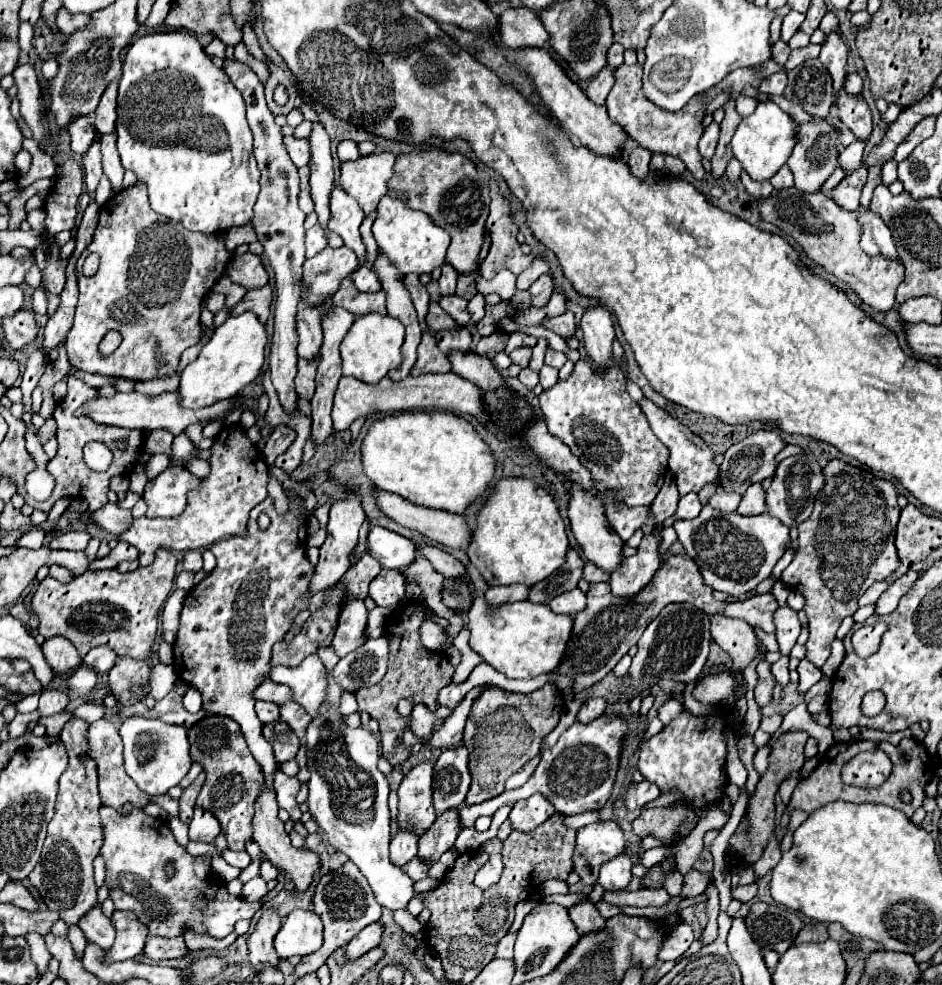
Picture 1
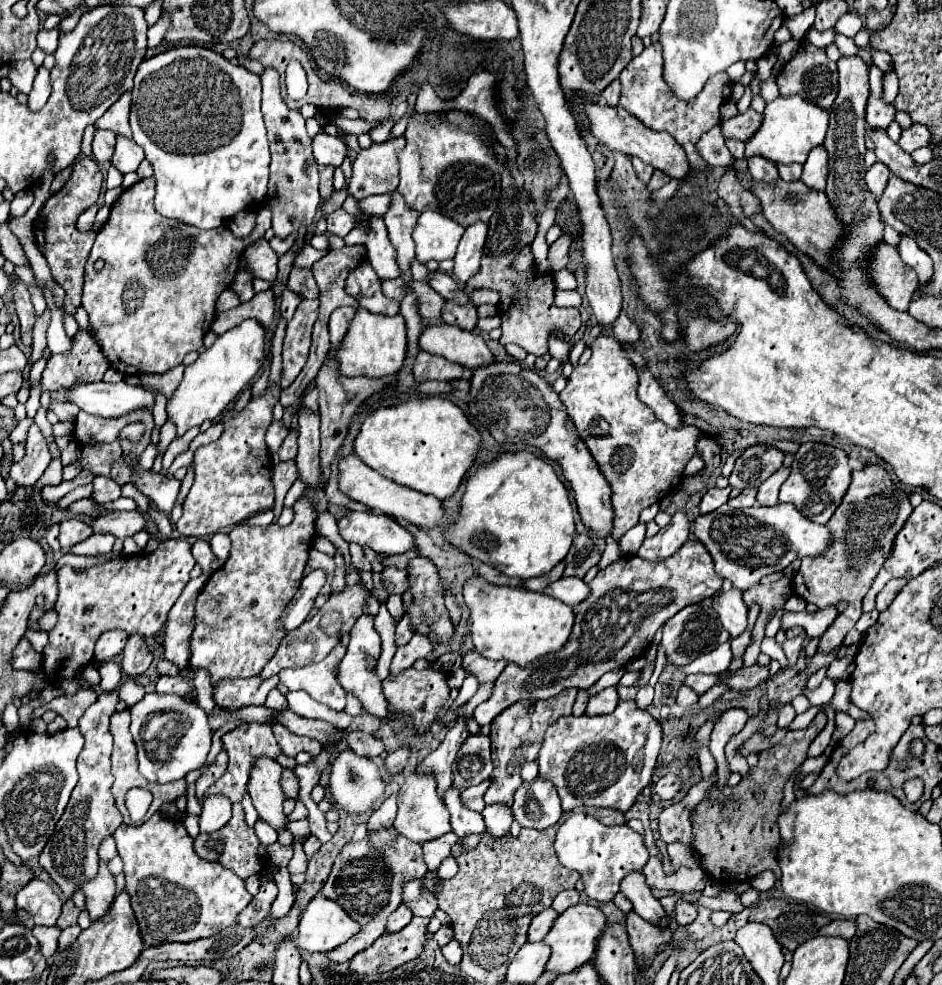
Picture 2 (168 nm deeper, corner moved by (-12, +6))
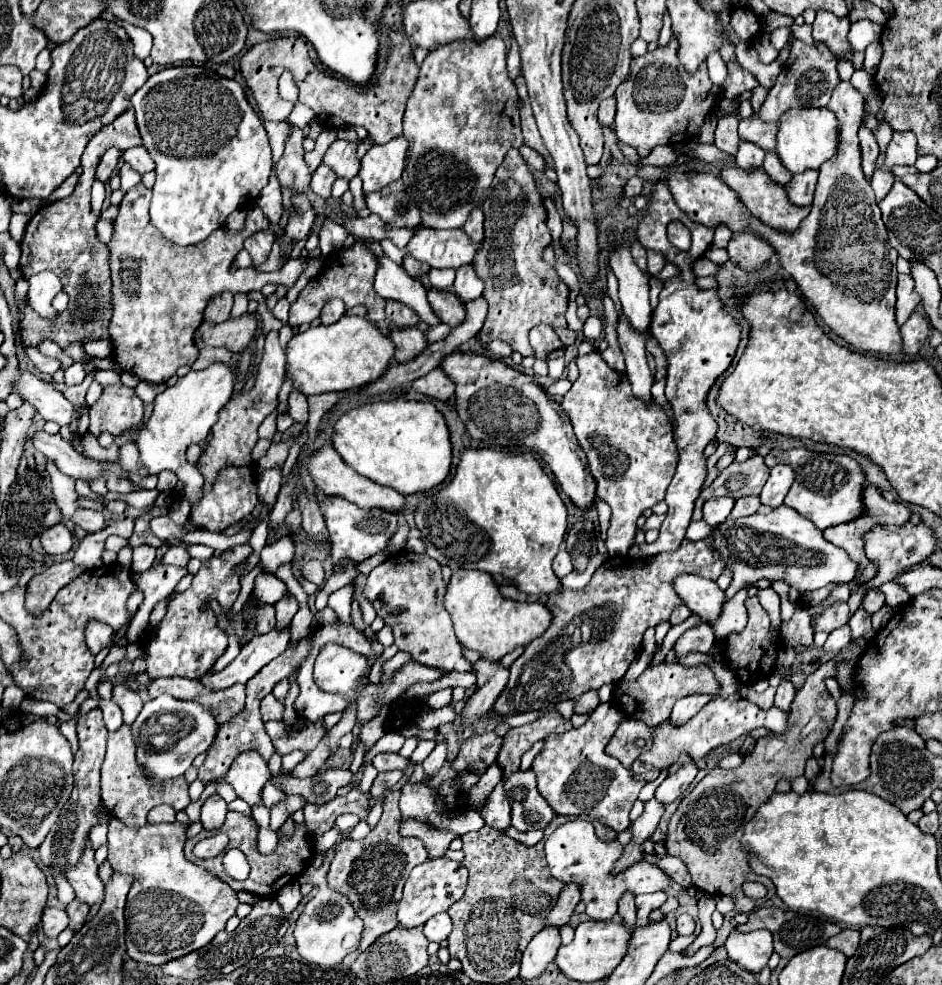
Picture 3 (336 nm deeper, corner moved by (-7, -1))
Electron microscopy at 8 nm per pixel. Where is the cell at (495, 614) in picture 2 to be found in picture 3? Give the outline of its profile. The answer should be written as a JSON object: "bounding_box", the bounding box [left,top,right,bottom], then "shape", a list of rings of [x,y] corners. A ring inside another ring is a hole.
{"bounding_box":[445,571,551,661],"shape":[[[455,571],[447,585],[445,609],[455,623],[457,639],[487,661],[499,661],[513,649],[527,647],[535,637],[541,637],[547,631],[547,625],[551,625],[551,611],[543,603],[505,599],[489,573],[483,571]]]}

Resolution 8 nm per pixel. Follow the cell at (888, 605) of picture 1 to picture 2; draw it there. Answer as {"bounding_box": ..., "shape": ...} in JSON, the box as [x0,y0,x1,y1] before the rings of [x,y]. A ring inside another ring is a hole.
{"bounding_box":[876,578,906,612],"shape":[[[894,578],[894,580],[890,580],[890,582],[878,592],[878,596],[876,596],[876,610],[878,610],[878,612],[886,610],[886,608],[892,604],[892,600],[896,598],[896,594],[902,590],[904,582],[906,582],[906,578]]]}

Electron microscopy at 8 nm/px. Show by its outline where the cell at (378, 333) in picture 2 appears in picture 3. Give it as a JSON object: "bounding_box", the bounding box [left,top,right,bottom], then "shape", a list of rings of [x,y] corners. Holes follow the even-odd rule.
{"bounding_box":[287,315,393,395],"shape":[[[343,315],[329,327],[309,327],[289,341],[287,373],[293,377],[293,387],[299,387],[305,395],[347,391],[381,379],[393,357],[391,339],[375,323],[357,315]]]}

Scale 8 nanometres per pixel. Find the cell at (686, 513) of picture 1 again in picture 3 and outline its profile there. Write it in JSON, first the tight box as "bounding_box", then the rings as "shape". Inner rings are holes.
{"bounding_box":[703,497,733,527],"shape":[[[715,497],[715,499],[707,499],[705,501],[705,505],[703,505],[703,521],[707,523],[707,525],[711,525],[711,527],[715,527],[715,525],[719,525],[719,523],[723,523],[727,517],[729,517],[729,513],[731,513],[731,509],[733,509],[733,497]]]}

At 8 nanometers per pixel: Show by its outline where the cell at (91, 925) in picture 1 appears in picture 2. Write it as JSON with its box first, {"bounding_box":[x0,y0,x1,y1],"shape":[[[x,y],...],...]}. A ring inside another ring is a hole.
{"bounding_box":[82,860,116,920],"shape":[[[100,860],[96,878],[82,884],[82,892],[86,896],[86,908],[88,908],[88,914],[92,920],[96,920],[96,918],[100,918],[100,914],[108,912],[108,906],[112,904],[112,898],[116,894],[116,884],[114,884],[114,876],[106,868],[104,860]]]}

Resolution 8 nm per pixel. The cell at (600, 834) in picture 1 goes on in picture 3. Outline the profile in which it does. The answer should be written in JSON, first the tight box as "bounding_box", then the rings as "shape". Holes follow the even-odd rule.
{"bounding_box":[545,819,669,921],"shape":[[[573,819],[557,827],[549,839],[545,841],[545,853],[547,853],[547,863],[551,869],[551,875],[557,877],[559,881],[583,885],[583,903],[587,905],[585,913],[595,919],[595,921],[609,921],[617,913],[617,903],[623,893],[653,893],[653,891],[663,891],[669,885],[669,877],[657,867],[647,861],[637,861],[625,871],[613,873],[615,863],[623,857],[623,845],[615,841],[601,841],[595,835],[595,827],[591,821],[585,819]]]}

